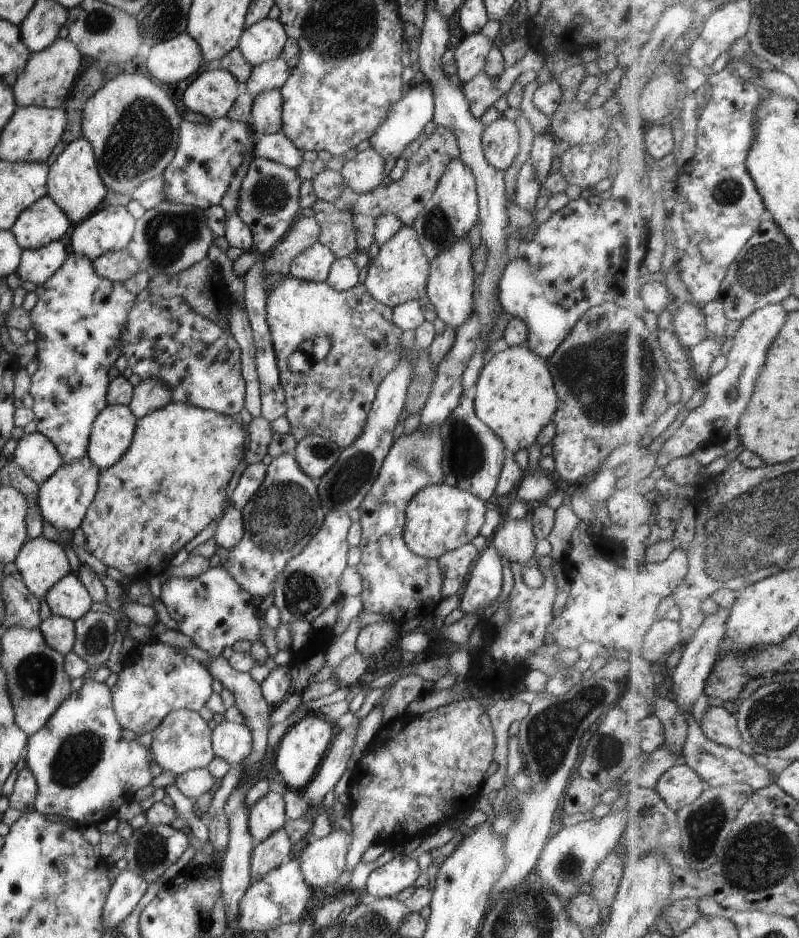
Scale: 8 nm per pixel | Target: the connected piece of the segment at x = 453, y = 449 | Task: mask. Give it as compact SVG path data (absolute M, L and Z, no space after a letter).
M459 398L453 412L440 424L439 436L442 483L465 490L485 502L494 493L507 451L500 439L475 417L473 402L469 398Z

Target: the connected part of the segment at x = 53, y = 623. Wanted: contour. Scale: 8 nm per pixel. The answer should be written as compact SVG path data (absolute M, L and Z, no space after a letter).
M51 614L38 625L43 641L61 655L71 651L74 642L74 624L67 618Z

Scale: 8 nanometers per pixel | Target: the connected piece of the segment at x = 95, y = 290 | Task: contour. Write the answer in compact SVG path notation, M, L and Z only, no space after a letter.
M69 254L58 270L35 290L37 302L31 308L32 328L37 332L34 344L37 370L30 377L29 394L33 399L36 432L43 434L55 449L63 463L75 462L86 456L86 449L93 420L107 405L106 392L110 379L107 370L121 355L118 337L125 325L127 310L133 304L134 295L125 290L123 283L114 282L94 274L91 262L79 254Z

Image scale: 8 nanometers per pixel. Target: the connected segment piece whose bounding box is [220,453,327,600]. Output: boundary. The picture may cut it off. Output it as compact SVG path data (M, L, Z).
M287 453L272 458L259 488L240 512L243 533L239 542L227 549L226 560L220 565L249 595L263 600L273 592L279 572L319 530L327 511L312 479L299 469L293 454Z

